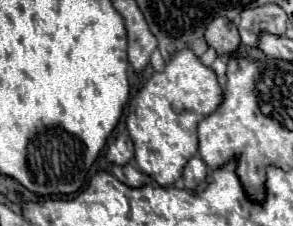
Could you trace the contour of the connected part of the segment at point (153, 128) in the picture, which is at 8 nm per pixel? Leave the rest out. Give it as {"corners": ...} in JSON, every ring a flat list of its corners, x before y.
{"corners":[[192,50,172,56,162,72,154,72,150,80,128,104,126,126,136,148,138,168,160,186,172,186,182,176,184,164,198,152,196,126,210,116,222,100,222,88,214,70,204,66]]}

